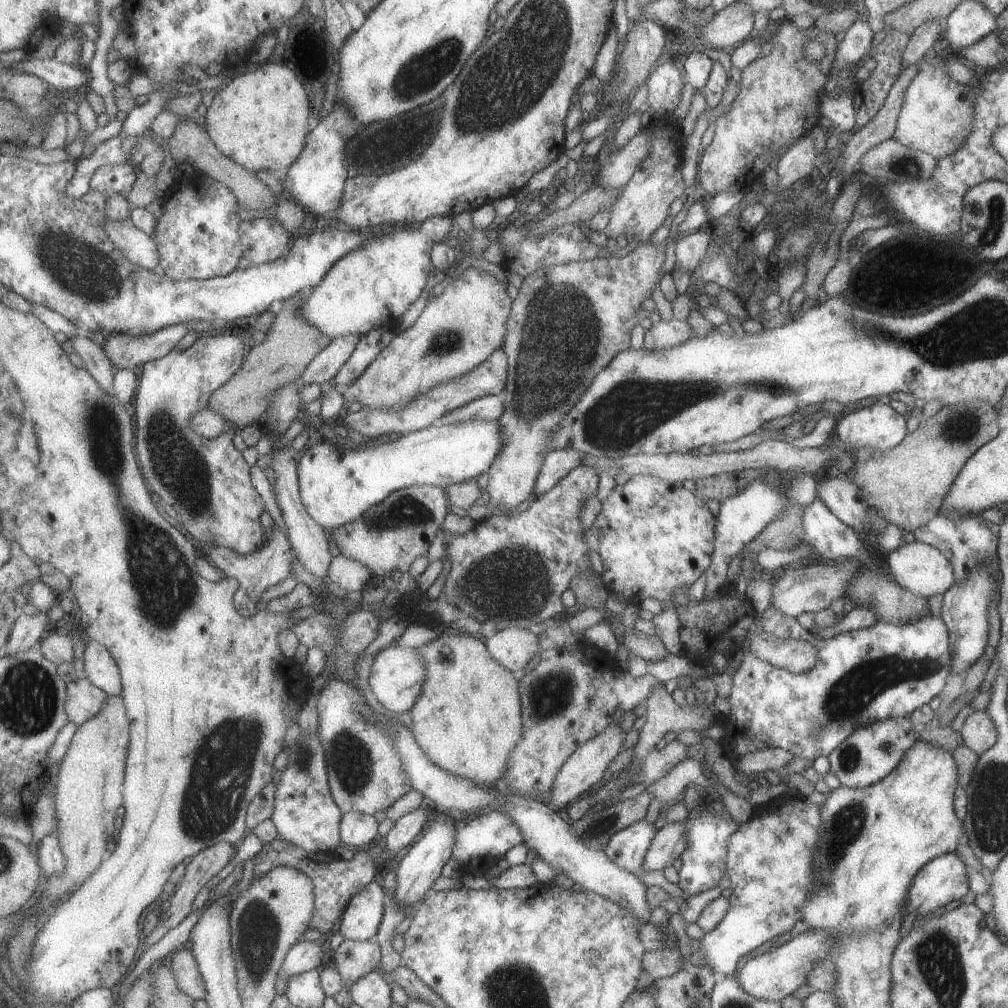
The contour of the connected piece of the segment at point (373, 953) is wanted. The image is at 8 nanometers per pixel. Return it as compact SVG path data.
M348 940L339 946L335 956L335 963L342 973L347 990L366 975L373 973L382 964L384 952L378 940L355 941Z

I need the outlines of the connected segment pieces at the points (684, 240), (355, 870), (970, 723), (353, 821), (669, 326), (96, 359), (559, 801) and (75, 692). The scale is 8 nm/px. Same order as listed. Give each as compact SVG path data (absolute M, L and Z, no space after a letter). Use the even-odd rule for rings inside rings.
M706 225L696 230L696 232L691 231L677 237L674 269L690 269L694 271L698 268L699 263L711 246L712 235L715 233L713 226Z
M293 844L289 850L282 852L264 848L258 855L255 875L267 875L271 870L284 865L299 868L315 880L317 903L311 926L322 931L323 936L342 920L342 916L355 896L368 884L373 883L376 880L376 874L378 874L378 861L374 860L374 856L368 850L355 852L354 858L347 859L339 852L318 851L311 853L309 850Z
M988 711L971 713L963 724L961 734L964 745L978 754L986 752L997 741L997 730Z
M360 811L345 812L340 836L353 850L372 844L380 835L380 822L374 815Z
M673 318L667 322L653 323L652 327L645 334L645 348L651 351L677 347L690 339L693 330L685 321Z
M85 333L71 340L74 342L75 352L82 356L87 369L96 377L96 380L99 380L109 393L116 392L116 375L120 369L115 366L107 350L87 338Z
M621 712L615 714L613 722L605 728L604 732L601 732L598 736L592 738L590 742L581 746L568 759L564 768L560 771L551 794L551 799L549 800L550 806L555 808L556 811L562 810L562 808L567 808L568 810L588 790L592 790L592 786L598 784L598 781L604 776L610 761L621 751L626 734L622 732L622 728L617 724L620 714Z
M85 677L69 678L67 711L72 721L83 725L98 716L110 700L108 692Z

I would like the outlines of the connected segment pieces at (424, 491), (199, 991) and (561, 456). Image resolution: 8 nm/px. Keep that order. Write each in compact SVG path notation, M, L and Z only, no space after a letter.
M417 484L393 492L382 503L372 507L361 519L340 527L335 533L335 540L348 558L362 562L373 570L374 578L383 580L394 570L410 572L412 564L420 556L428 556L430 548L434 546L438 532L444 530L444 522L451 513L451 500L448 489L431 484Z
M190 945L177 949L173 957L172 968L177 974L180 988L196 1000L208 996L207 982L202 974L198 959Z
M574 447L552 451L539 476L536 496L545 495L555 489L563 478L570 476L575 468L585 464L586 455L588 454L576 450Z

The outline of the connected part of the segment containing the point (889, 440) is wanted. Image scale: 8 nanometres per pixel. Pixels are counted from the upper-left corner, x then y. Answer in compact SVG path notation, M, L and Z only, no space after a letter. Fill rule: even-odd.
M874 403L861 409L847 409L837 418L835 429L838 438L844 442L844 446L849 450L868 447L885 451L904 440L904 437L908 434L906 421L906 418L900 415L892 406Z

